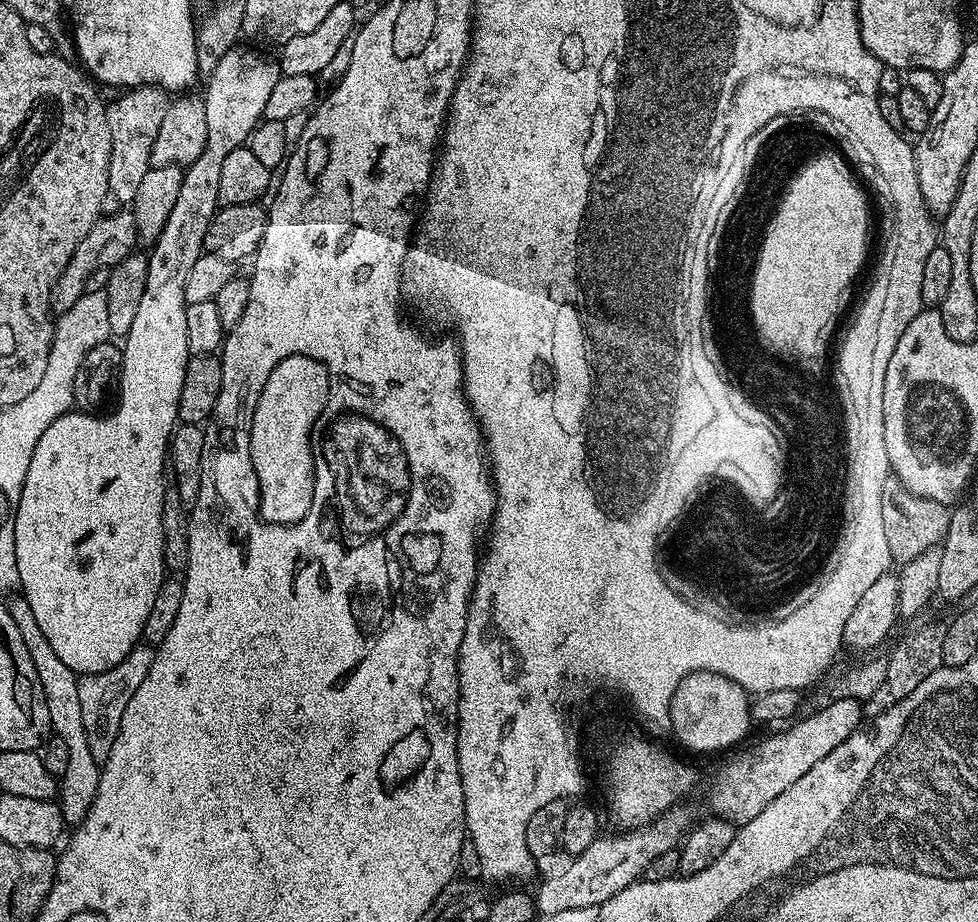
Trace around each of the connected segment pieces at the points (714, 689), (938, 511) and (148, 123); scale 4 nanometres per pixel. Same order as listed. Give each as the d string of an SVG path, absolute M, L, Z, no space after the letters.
M695 672L682 678L678 690L674 690L670 718L671 735L676 735L677 742L692 752L720 752L723 748L732 748L754 724L749 693L738 682L713 672Z
M890 478L882 490L882 523L890 554L897 565L906 564L918 554L943 545L944 536L950 530L951 517L952 508L949 505L912 493L898 479Z
M138 87L128 91L117 98L113 104L107 105L108 125L110 126L110 170L108 171L108 200L116 203L116 206L131 205L134 194L138 194L138 186L142 183L142 178L146 178L150 167L150 150L154 146L154 138L158 136L158 126L162 124L162 118L166 118L168 104L158 101L152 97L151 87Z

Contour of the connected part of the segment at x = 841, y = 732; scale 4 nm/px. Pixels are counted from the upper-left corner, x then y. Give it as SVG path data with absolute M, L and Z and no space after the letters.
M839 699L805 720L797 719L788 726L793 728L776 732L758 741L753 748L746 749L741 756L734 757L712 788L712 808L716 811L713 813L737 826L758 818L758 814L778 798L778 794L790 790L790 786L794 786L794 782L798 782L798 778L808 773L817 762L822 762L834 746L842 746L842 742L846 742L846 738L850 738L862 723L862 704L857 699Z

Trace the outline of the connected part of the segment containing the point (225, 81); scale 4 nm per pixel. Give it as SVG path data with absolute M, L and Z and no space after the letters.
M243 46L229 50L211 76L207 77L208 89L202 92L206 110L206 138L236 140L236 148L245 147L248 135L260 123L266 102L270 102L270 93L281 75L280 65L275 59L267 60Z

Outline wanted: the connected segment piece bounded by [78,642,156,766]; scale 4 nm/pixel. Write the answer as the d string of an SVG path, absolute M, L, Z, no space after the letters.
M141 642L114 666L98 674L84 674L78 679L79 705L82 706L82 721L86 730L90 751L94 754L94 762L103 766L106 758L110 758L110 749L114 746L114 738L118 738L118 730L122 726L122 713L126 711L126 702L134 698L134 690L142 686L142 678L156 657L156 648L151 643Z

